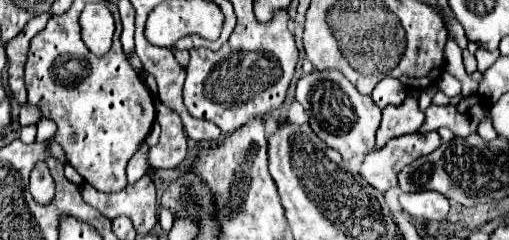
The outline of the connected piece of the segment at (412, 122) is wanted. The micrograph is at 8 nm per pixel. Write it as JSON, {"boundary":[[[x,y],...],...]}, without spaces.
{"boundary":[[[406,97],[400,105],[390,105],[382,111],[382,123],[376,135],[376,147],[384,147],[388,139],[406,133],[416,133],[424,121],[424,113],[418,109],[414,97]]]}

